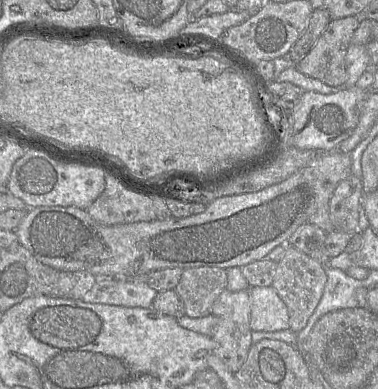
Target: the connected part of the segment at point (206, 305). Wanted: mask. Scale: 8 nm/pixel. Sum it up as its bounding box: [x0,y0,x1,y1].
[174,266,226,318]

